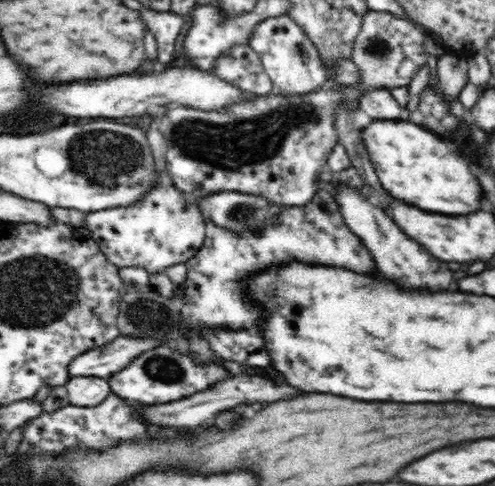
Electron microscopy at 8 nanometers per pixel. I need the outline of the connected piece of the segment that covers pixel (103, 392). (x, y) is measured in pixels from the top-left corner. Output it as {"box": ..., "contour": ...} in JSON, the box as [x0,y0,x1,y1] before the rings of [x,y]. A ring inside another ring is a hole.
{"box":[64,377,112,406],"contour":[[[70,377],[64,387],[67,389],[68,399],[75,406],[97,406],[112,393],[108,379],[99,377]]]}

